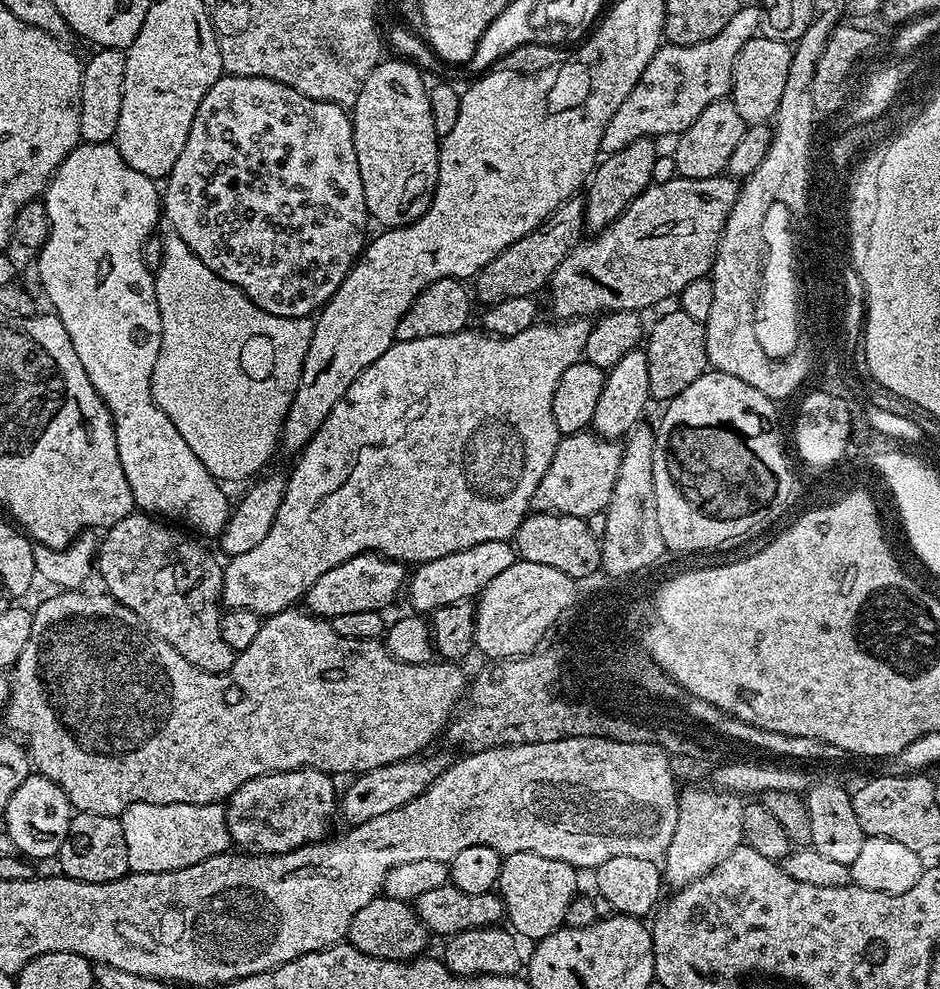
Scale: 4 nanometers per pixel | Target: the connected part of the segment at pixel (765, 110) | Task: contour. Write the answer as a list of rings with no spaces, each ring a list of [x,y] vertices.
[[[757,34],[750,38],[750,42],[746,42],[746,46],[742,46],[742,50],[738,50],[738,58],[734,62],[730,99],[734,110],[742,114],[745,125],[767,124],[775,117],[778,106],[782,102],[782,90],[786,87],[786,74],[790,74],[792,49],[793,45],[787,40],[775,40]]]

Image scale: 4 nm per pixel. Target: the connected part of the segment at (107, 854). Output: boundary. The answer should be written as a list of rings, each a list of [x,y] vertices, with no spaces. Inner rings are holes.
[[[76,812],[70,822],[70,830],[60,847],[59,860],[59,871],[63,875],[82,882],[101,884],[102,882],[114,882],[118,878],[127,876],[130,869],[126,854],[126,834],[122,834],[119,819],[102,814]]]

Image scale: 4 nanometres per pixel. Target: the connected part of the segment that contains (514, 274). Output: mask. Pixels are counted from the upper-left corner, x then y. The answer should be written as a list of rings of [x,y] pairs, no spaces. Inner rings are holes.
[[[579,195],[571,196],[566,202],[562,202],[562,206],[552,215],[547,216],[533,232],[526,234],[526,238],[518,238],[518,242],[506,246],[506,250],[502,250],[498,258],[494,258],[480,271],[480,275],[474,280],[475,299],[479,303],[481,300],[481,305],[487,306],[502,302],[506,298],[535,297],[536,291],[551,281],[556,267],[568,257],[568,253],[577,244],[581,243],[585,232],[583,199]]]

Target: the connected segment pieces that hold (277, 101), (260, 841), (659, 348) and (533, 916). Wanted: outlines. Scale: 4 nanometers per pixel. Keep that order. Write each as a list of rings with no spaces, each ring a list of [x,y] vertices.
[[[221,75],[220,80],[210,86],[206,98],[202,98],[198,114],[194,114],[190,138],[186,138],[186,146],[182,146],[182,154],[178,154],[178,162],[174,162],[174,170],[163,185],[162,216],[166,224],[168,220],[167,227],[177,232],[182,242],[186,242],[186,246],[190,246],[192,253],[202,258],[202,262],[206,262],[210,270],[242,289],[262,310],[286,318],[319,313],[324,303],[336,293],[338,286],[342,286],[352,265],[359,260],[369,235],[370,217],[362,190],[362,174],[358,170],[358,154],[354,150],[349,109],[342,104],[306,98],[306,94],[270,78]]]
[[[295,768],[289,772],[271,772],[250,778],[226,801],[226,822],[232,844],[254,856],[277,856],[304,844],[314,844],[329,835],[328,819],[338,812],[338,788],[331,775],[317,768]]]
[[[679,310],[668,312],[656,320],[656,325],[646,332],[646,351],[650,366],[649,397],[653,401],[667,402],[682,394],[690,382],[694,382],[709,371],[708,355],[706,354],[706,334],[704,324],[690,318],[690,314]]]
[[[519,852],[504,856],[500,862],[500,877],[496,888],[504,903],[511,931],[517,937],[525,936],[529,942],[541,940],[551,932],[558,931],[564,924],[566,910],[570,910],[570,902],[578,895],[576,876],[577,869],[554,858],[542,858],[542,854]]]

